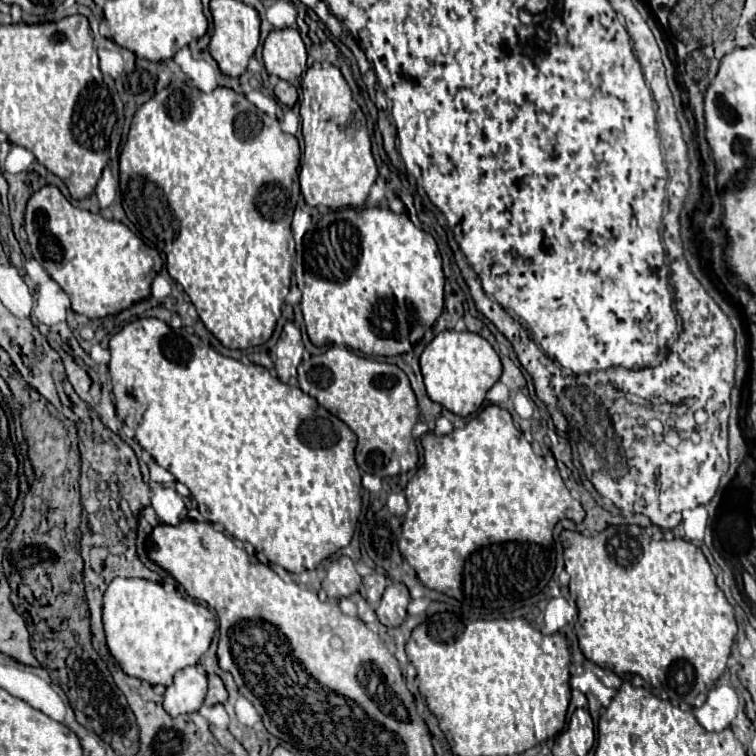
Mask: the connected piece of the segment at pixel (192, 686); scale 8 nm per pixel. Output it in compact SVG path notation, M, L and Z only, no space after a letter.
M185 667L175 673L175 681L165 691L163 707L171 717L199 711L207 695L207 675L199 667Z

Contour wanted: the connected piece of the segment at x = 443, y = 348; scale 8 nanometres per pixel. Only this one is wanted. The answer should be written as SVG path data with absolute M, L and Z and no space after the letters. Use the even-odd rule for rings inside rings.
M471 331L437 333L435 339L425 347L419 363L425 389L431 401L443 405L447 411L459 417L469 417L471 413L475 413L485 401L485 395L491 389L491 385L497 383L501 375L501 361L491 343L483 339L479 333Z

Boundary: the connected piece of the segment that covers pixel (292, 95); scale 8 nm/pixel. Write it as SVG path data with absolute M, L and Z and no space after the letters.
M279 81L275 85L275 95L287 107L293 107L297 103L297 89L289 81Z

